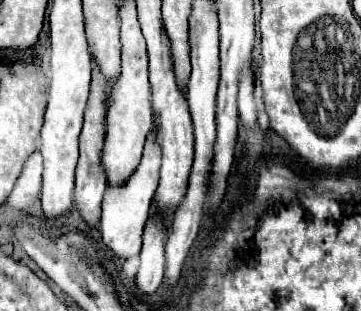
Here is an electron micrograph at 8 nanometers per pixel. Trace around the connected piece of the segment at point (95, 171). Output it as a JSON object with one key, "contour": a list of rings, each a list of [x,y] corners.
{"contour":[[[93,67],[93,81],[91,81],[91,95],[89,95],[89,103],[87,103],[87,111],[85,111],[85,123],[83,123],[83,131],[79,137],[79,165],[77,165],[77,177],[75,177],[75,207],[81,215],[81,219],[89,225],[89,227],[99,227],[99,213],[101,213],[101,201],[103,201],[103,193],[107,189],[105,185],[105,175],[103,175],[103,167],[101,167],[101,151],[103,151],[103,123],[105,123],[105,111],[103,111],[103,83],[105,79],[101,77],[101,73]]]}

